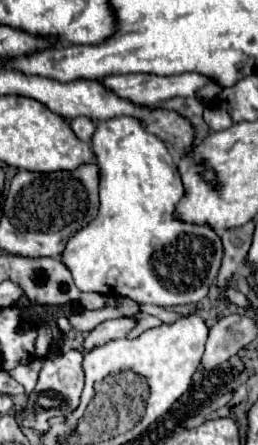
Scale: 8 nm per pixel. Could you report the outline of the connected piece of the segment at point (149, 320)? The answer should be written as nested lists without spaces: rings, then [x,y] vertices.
[[[139,312],[136,314],[139,325],[130,331],[128,334],[129,338],[137,337],[139,333],[143,333],[143,331],[147,331],[147,329],[153,329],[153,327],[160,326],[162,321],[156,316],[144,314],[143,312]]]

